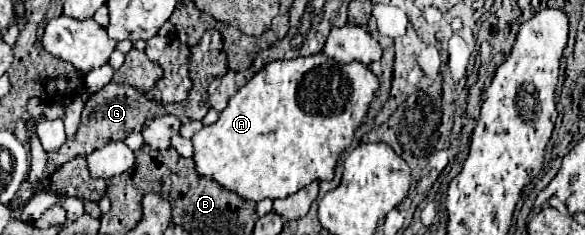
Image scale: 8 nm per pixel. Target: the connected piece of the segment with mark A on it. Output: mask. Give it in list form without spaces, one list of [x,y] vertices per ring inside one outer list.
[[[325,53],[291,61],[273,61],[255,73],[253,79],[231,97],[217,123],[195,133],[191,141],[195,147],[193,161],[197,171],[251,201],[261,201],[265,197],[283,199],[313,181],[331,181],[339,155],[351,145],[357,127],[365,121],[367,111],[377,97],[377,91],[379,79],[359,61],[341,65],[331,61]]]

